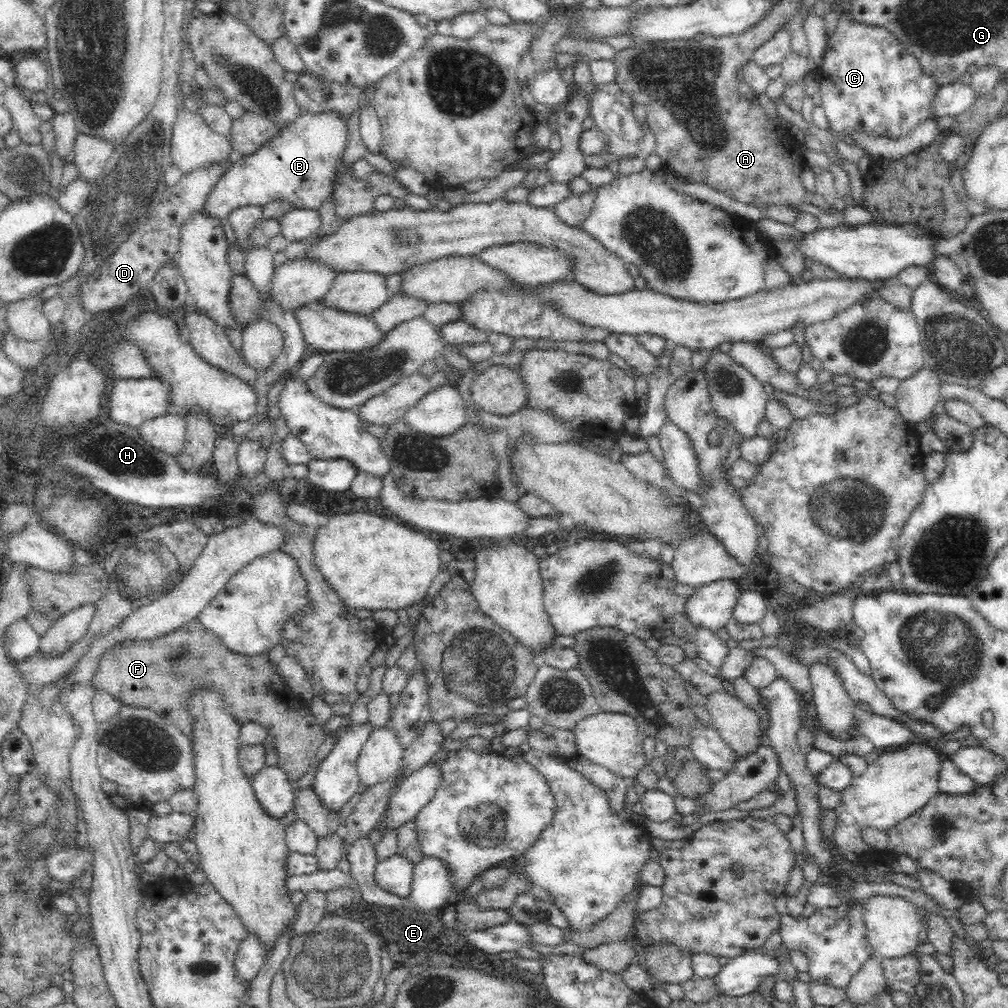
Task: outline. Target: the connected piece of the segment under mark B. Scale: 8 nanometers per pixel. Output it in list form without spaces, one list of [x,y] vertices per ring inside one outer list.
[[[332,111],[304,113],[300,118],[290,122],[286,128],[280,129],[280,132],[270,142],[266,142],[254,154],[236,157],[231,168],[208,194],[208,198],[206,198],[206,202],[200,211],[204,211],[206,215],[226,220],[228,214],[235,208],[264,206],[272,201],[286,201],[294,207],[318,210],[322,203],[331,196],[337,176],[337,167],[345,152],[347,132],[348,122],[346,119],[342,119],[338,113]]]

